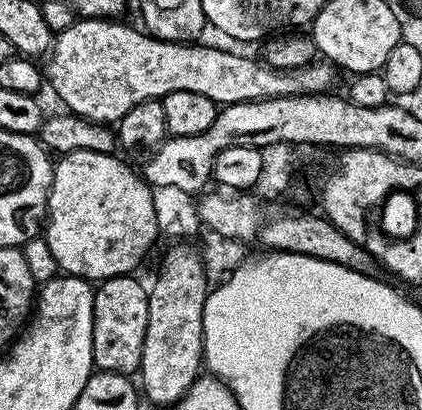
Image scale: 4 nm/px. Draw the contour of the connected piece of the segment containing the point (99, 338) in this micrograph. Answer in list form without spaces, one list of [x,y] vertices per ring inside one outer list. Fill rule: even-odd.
[[[136,276],[108,277],[96,286],[93,294],[93,363],[103,373],[133,375],[141,368],[144,335],[147,334],[149,289],[136,281]]]

